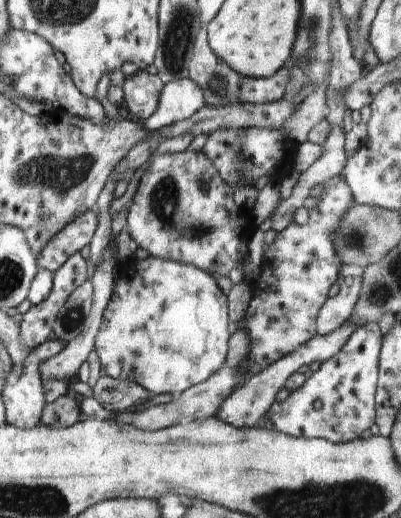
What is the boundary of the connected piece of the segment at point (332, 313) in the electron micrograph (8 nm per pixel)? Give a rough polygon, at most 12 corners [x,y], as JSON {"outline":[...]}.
{"outline":[[344,265],[339,292],[319,309],[316,332],[326,335],[350,320],[364,268]]}

